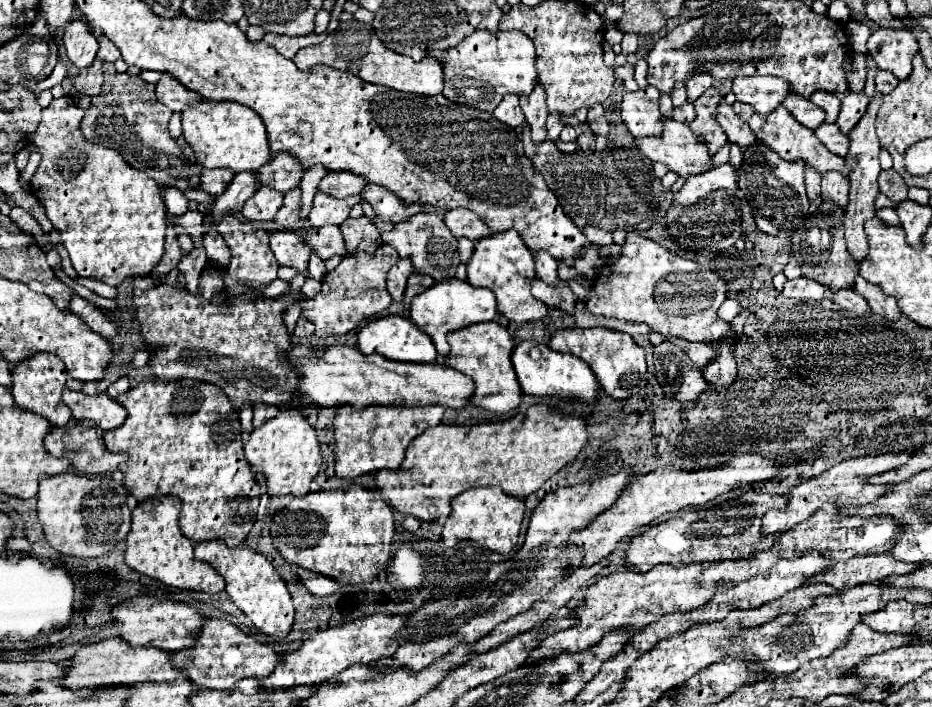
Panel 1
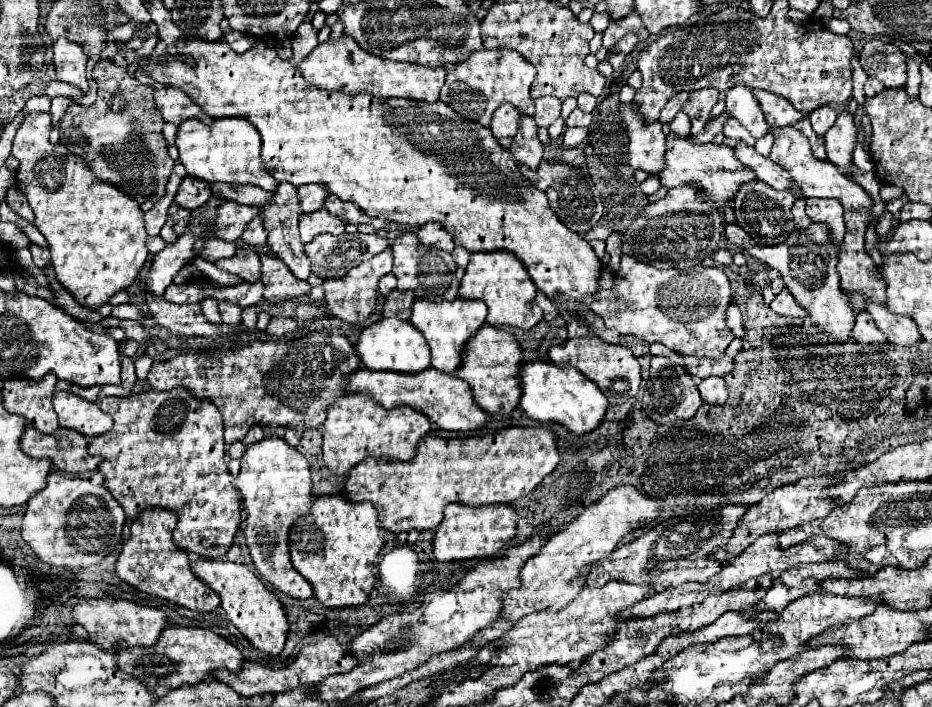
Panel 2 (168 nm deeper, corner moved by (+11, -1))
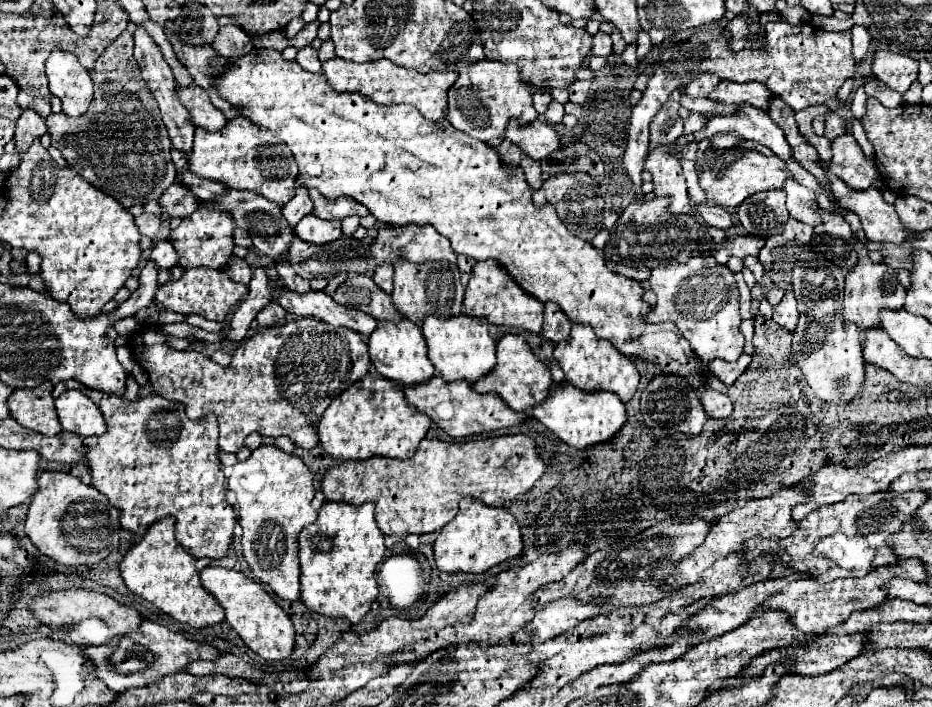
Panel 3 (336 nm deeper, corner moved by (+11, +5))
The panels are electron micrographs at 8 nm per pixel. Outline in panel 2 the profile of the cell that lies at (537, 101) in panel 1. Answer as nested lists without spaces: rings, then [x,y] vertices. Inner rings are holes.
[[[521,115],[521,129],[513,137],[509,151],[513,153],[515,161],[519,161],[531,169],[537,169],[539,161],[543,159],[543,145],[537,139],[537,125],[535,125],[533,117]]]

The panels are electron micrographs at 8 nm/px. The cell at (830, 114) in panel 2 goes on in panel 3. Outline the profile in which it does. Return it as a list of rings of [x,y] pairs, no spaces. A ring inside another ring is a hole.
[[[831,111],[825,119],[825,137],[833,141],[837,135],[843,135],[843,133],[847,133],[847,121],[839,113]]]

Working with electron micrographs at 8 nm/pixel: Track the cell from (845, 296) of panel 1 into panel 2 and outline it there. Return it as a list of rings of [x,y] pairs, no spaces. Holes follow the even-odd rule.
[[[867,311],[855,313],[855,325],[853,325],[853,339],[859,343],[879,343],[887,341],[887,337],[875,327],[871,315]]]

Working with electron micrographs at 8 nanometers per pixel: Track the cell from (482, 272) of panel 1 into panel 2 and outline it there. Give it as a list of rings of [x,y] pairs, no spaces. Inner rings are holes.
[[[471,253],[471,261],[459,285],[459,297],[481,299],[489,307],[489,325],[511,325],[519,329],[531,329],[543,319],[541,309],[535,305],[533,297],[537,287],[533,285],[525,265],[513,253]]]

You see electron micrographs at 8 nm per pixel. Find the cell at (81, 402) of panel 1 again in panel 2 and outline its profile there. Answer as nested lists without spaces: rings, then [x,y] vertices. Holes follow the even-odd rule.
[[[55,391],[53,407],[59,415],[59,425],[75,429],[85,437],[95,437],[113,427],[113,419],[99,409],[97,403],[85,401],[71,391]]]

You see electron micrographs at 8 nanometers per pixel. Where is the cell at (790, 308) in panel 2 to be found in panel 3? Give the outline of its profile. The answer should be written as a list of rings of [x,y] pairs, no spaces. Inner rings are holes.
[[[787,291],[781,299],[781,303],[777,307],[773,307],[773,321],[781,327],[785,327],[787,331],[793,331],[797,325],[797,301],[793,297],[791,291]]]

